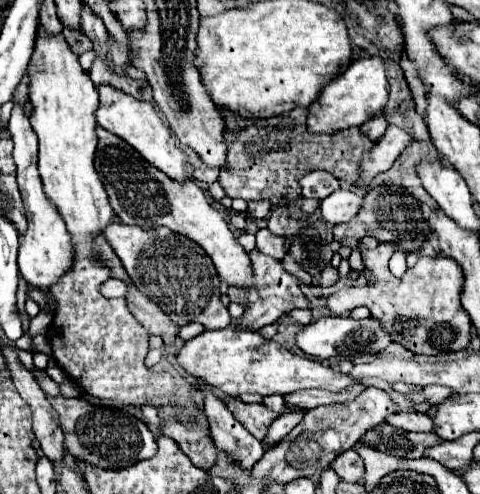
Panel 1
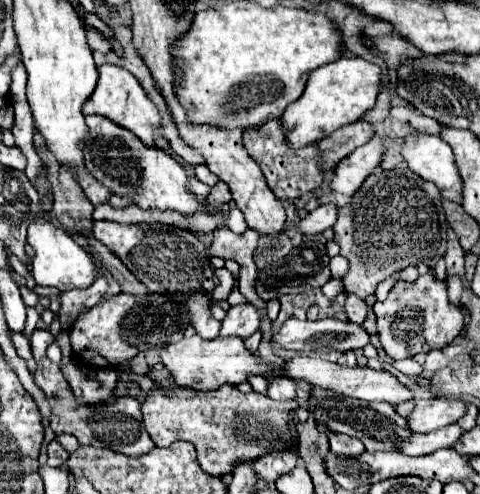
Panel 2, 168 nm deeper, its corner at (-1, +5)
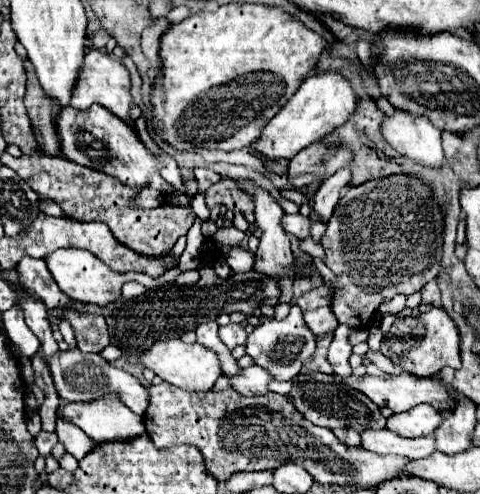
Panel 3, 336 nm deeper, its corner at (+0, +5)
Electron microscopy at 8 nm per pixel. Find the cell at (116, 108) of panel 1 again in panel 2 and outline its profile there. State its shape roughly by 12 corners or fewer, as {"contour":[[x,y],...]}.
{"contour":[[100,73],[84,115],[102,115],[158,149],[162,117],[136,77]]}

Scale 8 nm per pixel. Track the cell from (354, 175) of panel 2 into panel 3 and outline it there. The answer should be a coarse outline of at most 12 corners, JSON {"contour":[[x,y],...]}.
{"contour":[[351,165],[323,181],[313,197],[313,211],[327,223],[341,189],[349,183]]}

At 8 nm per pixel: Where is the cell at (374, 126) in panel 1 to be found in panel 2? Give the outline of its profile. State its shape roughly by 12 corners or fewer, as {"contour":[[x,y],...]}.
{"contour":[[364,119],[336,129],[318,145],[324,169],[374,135]]}

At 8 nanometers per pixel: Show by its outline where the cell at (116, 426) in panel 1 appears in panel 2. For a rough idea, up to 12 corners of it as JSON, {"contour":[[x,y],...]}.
{"contour":[[47,329],[30,343],[50,427],[80,445],[128,457],[154,449],[138,399],[78,403],[46,357]]}

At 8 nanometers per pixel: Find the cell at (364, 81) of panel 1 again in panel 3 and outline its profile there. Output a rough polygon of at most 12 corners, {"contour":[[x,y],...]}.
{"contour":[[313,73],[253,149],[293,159],[355,111],[351,83]]}

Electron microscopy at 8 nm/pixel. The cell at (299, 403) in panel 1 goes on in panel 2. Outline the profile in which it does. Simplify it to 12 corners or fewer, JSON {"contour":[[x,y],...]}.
{"contour":[[288,377],[268,379],[268,397],[296,399],[298,387]]}

